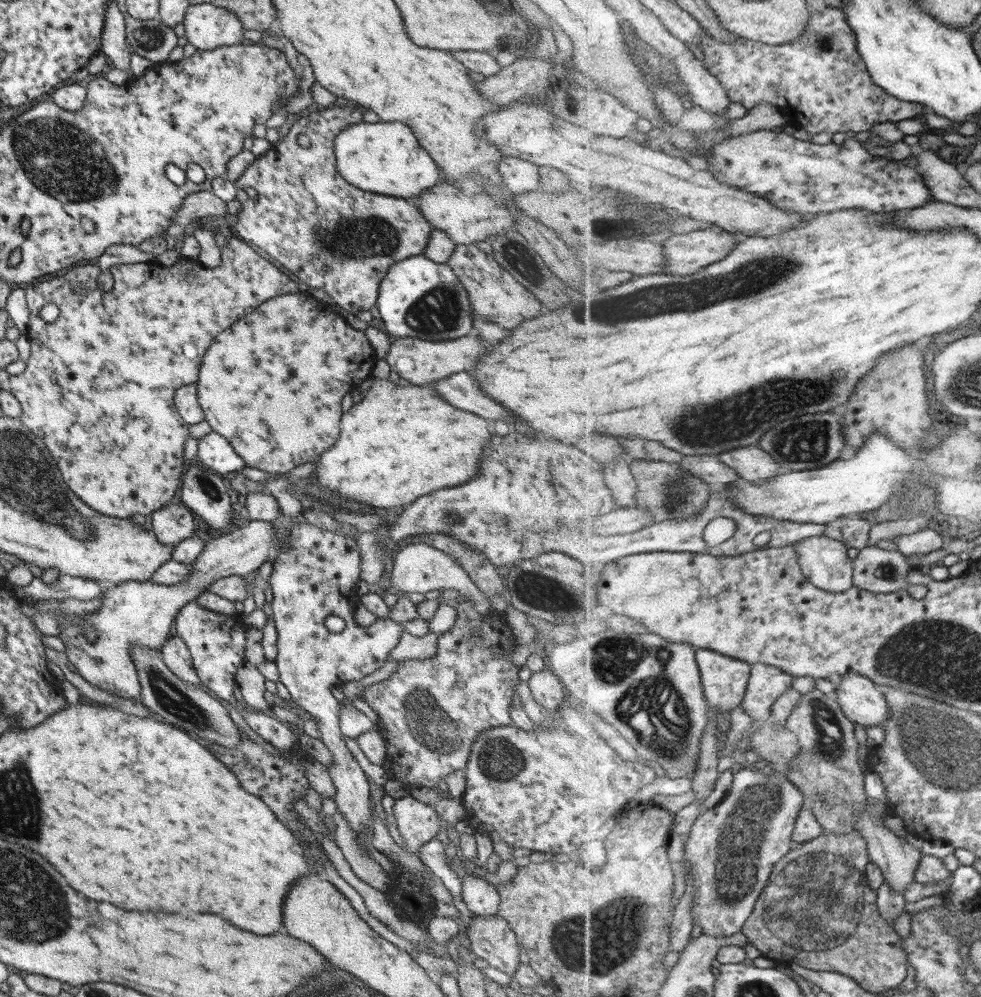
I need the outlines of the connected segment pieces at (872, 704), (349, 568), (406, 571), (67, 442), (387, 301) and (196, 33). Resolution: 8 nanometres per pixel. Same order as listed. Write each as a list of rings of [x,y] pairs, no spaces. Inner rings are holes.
[[[857,672],[845,674],[834,695],[847,718],[863,728],[884,728],[883,725],[891,719],[887,698],[868,676]]]
[[[299,522],[291,525],[289,527],[289,530],[287,531],[286,536],[286,542],[288,542],[288,545],[286,546],[286,549],[283,549],[278,555],[277,558],[274,560],[274,563],[272,564],[272,571],[270,572],[268,582],[269,586],[271,587],[272,592],[272,600],[270,602],[271,610],[273,613],[272,617],[272,624],[275,627],[276,630],[276,657],[274,660],[274,663],[276,664],[276,669],[278,672],[278,681],[281,682],[281,684],[287,689],[288,694],[291,698],[291,702],[295,703],[297,705],[297,709],[303,709],[305,710],[305,713],[307,715],[311,715],[313,719],[315,719],[315,723],[317,725],[317,730],[319,731],[319,740],[323,742],[325,745],[325,748],[329,751],[329,754],[331,754],[331,766],[327,768],[328,775],[330,776],[330,779],[332,780],[333,786],[335,787],[335,794],[333,796],[333,801],[336,804],[337,811],[339,811],[342,814],[343,820],[347,822],[347,826],[349,826],[349,830],[353,832],[353,836],[355,836],[356,841],[358,842],[358,845],[366,850],[365,846],[360,843],[360,840],[357,837],[362,837],[363,831],[365,831],[368,827],[372,828],[372,817],[369,815],[370,808],[369,808],[369,785],[366,781],[365,774],[363,770],[359,767],[359,764],[355,761],[355,758],[351,755],[351,752],[347,750],[347,746],[345,746],[345,743],[343,743],[343,740],[341,739],[341,732],[339,730],[339,704],[337,704],[337,700],[333,698],[331,695],[330,690],[332,688],[335,688],[342,682],[342,680],[352,681],[352,680],[359,680],[363,678],[364,676],[367,676],[368,674],[371,674],[374,670],[377,670],[378,668],[381,668],[383,666],[383,663],[387,658],[387,655],[389,654],[389,651],[394,648],[395,644],[397,644],[397,641],[399,640],[400,634],[404,631],[403,629],[403,623],[399,624],[398,622],[393,622],[389,618],[381,618],[375,620],[373,622],[373,625],[371,628],[366,628],[363,626],[357,626],[355,624],[353,613],[355,612],[356,605],[358,602],[359,595],[356,593],[356,582],[360,580],[360,554],[359,549],[357,548],[357,543],[351,538],[347,537],[340,533],[339,531],[327,531],[327,530],[321,530],[318,527],[315,527],[314,525],[311,525],[307,522]],[[329,614],[333,614],[333,616],[339,616],[339,618],[342,618],[344,620],[344,629],[339,633],[333,633],[330,632],[325,628],[323,625],[323,620],[325,620],[325,616],[329,616]]]
[[[409,543],[397,550],[392,557],[392,569],[389,574],[390,584],[399,592],[424,594],[429,590],[457,590],[471,601],[476,610],[484,615],[494,614],[486,595],[481,593],[468,574],[448,554],[423,543]]]
[[[238,238],[225,240],[225,245],[217,250],[217,264],[215,267],[206,268],[196,259],[180,258],[169,268],[164,268],[156,262],[117,264],[107,268],[107,272],[113,277],[113,286],[104,292],[97,289],[97,276],[99,269],[97,264],[71,266],[66,274],[53,278],[51,281],[38,282],[24,291],[24,299],[29,309],[29,320],[25,336],[31,355],[25,363],[24,370],[19,375],[9,375],[5,384],[7,390],[18,400],[21,407],[21,414],[18,419],[37,438],[43,441],[53,460],[56,462],[62,481],[65,482],[68,490],[76,494],[76,497],[99,514],[112,518],[128,519],[132,514],[141,516],[150,515],[159,510],[169,502],[169,499],[179,488],[180,472],[185,466],[183,458],[183,444],[188,436],[187,425],[177,414],[173,404],[173,395],[180,386],[195,383],[198,379],[198,370],[201,359],[211,342],[216,336],[231,326],[232,322],[237,322],[244,315],[254,311],[263,301],[269,300],[277,295],[295,294],[298,285],[289,280],[275,266],[267,260],[257,255],[255,248],[249,246]],[[48,302],[55,304],[59,309],[59,314],[53,322],[44,322],[37,313]]]
[[[425,255],[394,262],[378,285],[376,300],[383,332],[400,338],[428,342],[454,340],[475,332],[471,330],[471,307],[465,288],[455,280],[445,263],[436,263]]]
[[[212,4],[190,5],[181,24],[187,42],[197,50],[213,50],[244,41],[244,28],[235,14]]]

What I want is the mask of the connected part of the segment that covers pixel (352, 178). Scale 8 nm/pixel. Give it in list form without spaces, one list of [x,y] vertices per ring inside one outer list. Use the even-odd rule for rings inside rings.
[[[353,122],[333,139],[336,169],[345,182],[365,192],[395,198],[419,196],[442,179],[434,160],[402,122]]]

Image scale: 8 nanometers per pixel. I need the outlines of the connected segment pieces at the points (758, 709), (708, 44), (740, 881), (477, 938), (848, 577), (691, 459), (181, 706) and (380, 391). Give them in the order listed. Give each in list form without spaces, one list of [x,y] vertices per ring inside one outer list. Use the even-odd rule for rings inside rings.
[[[763,663],[752,664],[750,685],[742,704],[749,717],[766,724],[779,697],[793,687],[794,676],[784,670]]]
[[[830,6],[822,13],[813,13],[810,21],[807,23],[805,33],[803,33],[799,39],[795,39],[795,41],[788,42],[787,44],[768,45],[763,42],[751,41],[743,38],[741,38],[741,41],[735,43],[722,42],[723,40],[715,39],[707,32],[703,32],[703,39],[701,39],[701,41],[702,52],[705,54],[706,67],[710,69],[710,71],[719,79],[719,82],[728,90],[728,95],[732,101],[739,102],[747,109],[753,108],[753,106],[759,104],[759,102],[771,103],[781,110],[790,109],[792,112],[800,115],[802,119],[801,126],[811,135],[819,134],[819,132],[831,132],[832,134],[835,134],[835,132],[849,132],[849,130],[857,134],[860,132],[871,133],[872,128],[875,125],[889,122],[897,124],[899,121],[921,116],[923,108],[927,109],[927,106],[923,103],[904,101],[893,94],[889,94],[888,91],[874,81],[867,68],[866,62],[862,59],[862,55],[859,54],[858,36],[855,35],[854,30],[851,28],[844,10],[839,7]]]
[[[755,764],[750,768],[740,769],[738,773],[735,773],[733,776],[732,786],[721,801],[695,819],[695,824],[687,836],[688,839],[683,843],[683,856],[684,859],[690,862],[690,870],[687,871],[694,876],[692,883],[696,888],[696,899],[694,900],[692,913],[694,914],[697,926],[701,927],[705,934],[715,935],[716,937],[730,937],[731,935],[740,933],[741,930],[743,930],[743,926],[745,926],[747,918],[751,916],[751,912],[753,912],[753,908],[755,908],[757,898],[763,898],[764,890],[771,882],[771,877],[779,860],[781,860],[783,856],[787,856],[789,852],[797,847],[793,837],[796,821],[803,809],[803,794],[787,776],[775,775],[773,770],[770,773],[766,773],[766,771],[764,771],[764,767],[760,767],[760,765]]]
[[[472,914],[465,926],[471,952],[481,958],[481,960],[485,960],[489,967],[512,976],[520,964],[519,947],[516,936],[507,924],[507,921],[497,914],[486,917]]]
[[[815,536],[794,543],[802,571],[815,586],[831,592],[843,592],[854,584],[854,559],[847,556],[843,541]]]
[[[687,455],[679,462],[683,469],[699,475],[709,484],[730,484],[740,479],[740,474],[725,464],[719,455]]]
[[[130,644],[130,653],[134,658],[138,676],[140,702],[157,714],[160,721],[194,737],[205,738],[221,746],[230,748],[238,744],[240,741],[238,728],[230,720],[227,709],[223,708],[216,698],[206,690],[193,687],[175,676],[160,659],[159,651],[138,646],[138,644]]]
[[[369,376],[371,385],[369,389],[363,393],[361,401],[359,403],[352,404],[350,409],[347,410],[340,416],[340,433],[338,434],[337,440],[323,453],[316,458],[317,467],[315,471],[309,476],[315,480],[314,484],[323,487],[329,492],[335,492],[337,496],[341,498],[351,498],[351,500],[358,500],[369,504],[369,506],[374,506],[375,508],[389,508],[395,509],[396,507],[403,507],[407,504],[411,504],[416,498],[435,492],[435,490],[445,489],[448,487],[458,486],[465,482],[469,483],[473,477],[478,474],[478,468],[480,468],[480,462],[482,462],[483,446],[487,446],[491,434],[487,430],[487,422],[481,420],[479,416],[471,414],[471,412],[463,412],[463,410],[457,410],[453,408],[451,404],[447,404],[441,395],[431,386],[417,386],[408,383],[401,383],[401,385],[396,385],[387,379],[378,379]]]

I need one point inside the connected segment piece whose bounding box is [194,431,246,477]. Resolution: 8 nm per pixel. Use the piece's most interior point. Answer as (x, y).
(214, 452)

